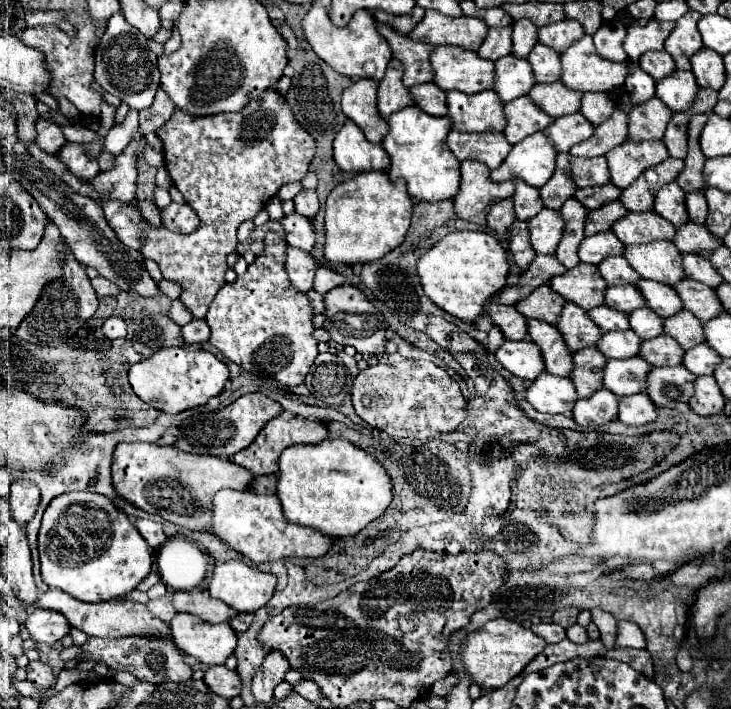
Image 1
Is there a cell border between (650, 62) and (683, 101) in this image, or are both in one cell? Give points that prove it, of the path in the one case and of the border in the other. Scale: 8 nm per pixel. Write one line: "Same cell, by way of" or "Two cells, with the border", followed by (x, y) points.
Two cells, with the border (656, 81), (665, 79), (665, 76), (670, 76), (676, 69)

